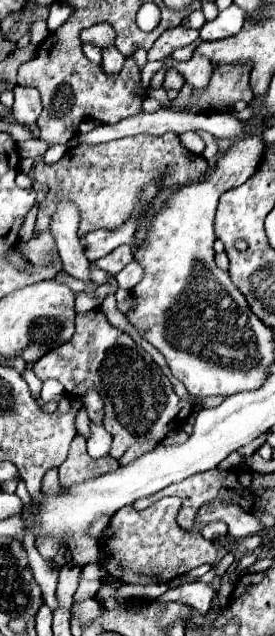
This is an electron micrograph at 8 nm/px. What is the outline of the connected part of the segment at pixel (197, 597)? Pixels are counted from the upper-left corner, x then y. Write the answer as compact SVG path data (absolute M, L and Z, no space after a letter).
M192 582L192 584L184 584L178 588L170 588L168 592L164 592L162 596L158 596L158 602L182 602L192 606L194 610L198 610L200 614L205 615L210 610L210 604L216 596L216 590L212 584L204 584L204 582Z

